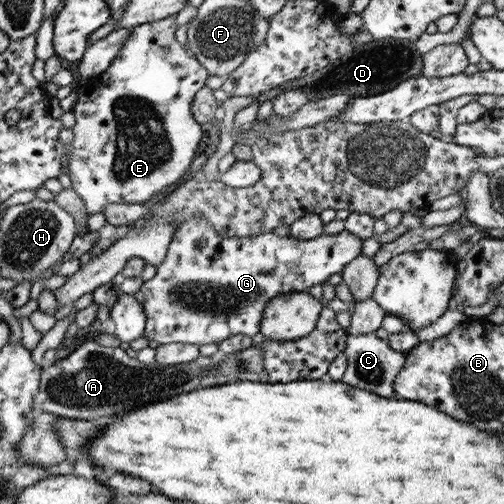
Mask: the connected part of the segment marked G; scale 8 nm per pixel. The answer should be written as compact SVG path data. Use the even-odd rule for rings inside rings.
M196 212L183 221L174 231L168 242L164 259L156 266L152 279L143 281L133 298L139 303L145 315L142 336L158 345L173 342L181 344L218 344L228 336L258 332L259 321L265 303L281 294L306 293L313 285L321 285L328 276L342 271L343 266L360 254L362 238L343 229L332 235L321 234L311 240L293 239L291 236L278 236L272 231L227 238L219 236Z

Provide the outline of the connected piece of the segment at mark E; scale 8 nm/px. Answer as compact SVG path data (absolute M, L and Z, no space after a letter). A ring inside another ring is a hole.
M175 16L161 18L161 20L155 20L155 22L137 24L137 26L133 27L131 36L119 48L117 56L111 60L108 68L98 78L88 79L78 87L76 92L77 100L75 100L70 110L74 116L74 125L70 128L73 135L73 150L71 151L71 158L66 167L70 176L70 187L83 200L83 206L86 208L87 216L95 212L100 212L102 206L107 203L143 203L145 200L149 200L153 194L159 194L165 190L166 186L169 186L169 184L175 182L181 175L185 174L187 167L191 164L193 154L195 154L195 148L197 148L197 144L199 144L199 139L201 138L200 125L193 120L190 111L191 101L194 95L204 86L205 80L209 78L209 75L205 72L205 68L201 67L199 62L196 62L189 56L188 52L176 42L174 38L175 30Z

